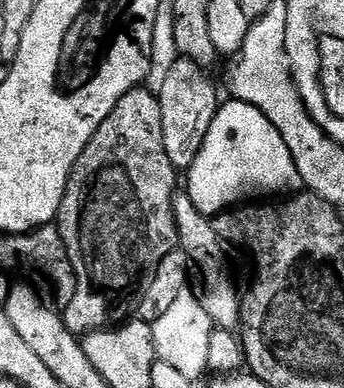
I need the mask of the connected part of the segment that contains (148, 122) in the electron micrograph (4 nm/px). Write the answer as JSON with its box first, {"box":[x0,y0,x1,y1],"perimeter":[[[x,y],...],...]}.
{"box":[56,86,179,338],"perimeter":[[[146,86],[133,88],[116,102],[112,114],[104,118],[88,146],[84,146],[76,166],[70,171],[58,211],[56,227],[64,238],[66,256],[76,278],[74,294],[64,304],[66,325],[75,336],[81,338],[87,332],[117,326],[131,319],[152,278],[156,278],[160,262],[178,248],[178,231],[172,214],[177,184],[179,187],[179,173],[168,158],[168,150],[164,150],[164,126],[158,97]]]}

